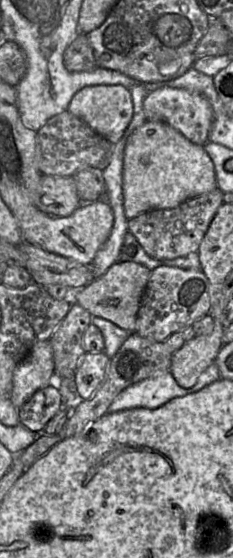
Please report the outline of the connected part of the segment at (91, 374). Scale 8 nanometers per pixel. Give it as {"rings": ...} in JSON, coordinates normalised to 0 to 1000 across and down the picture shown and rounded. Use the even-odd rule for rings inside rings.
{"rings":[[[438,629],[365,633],[318,674],[335,717],[391,713],[442,685],[472,642]]]}

